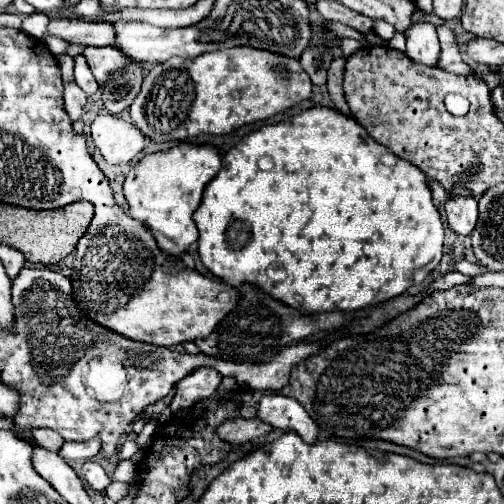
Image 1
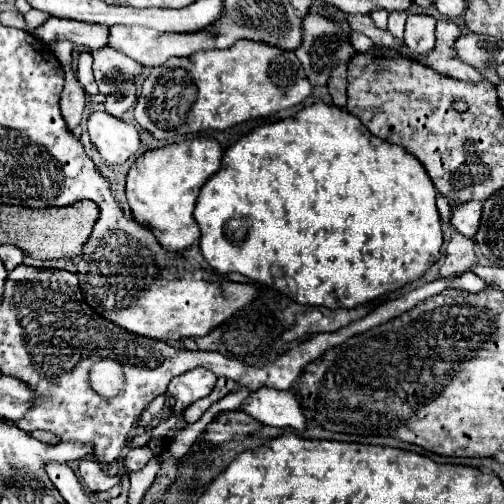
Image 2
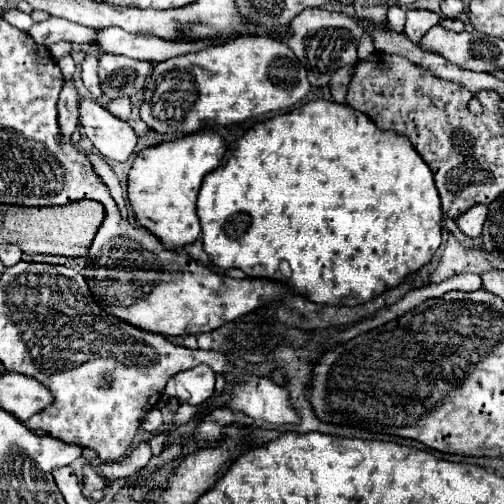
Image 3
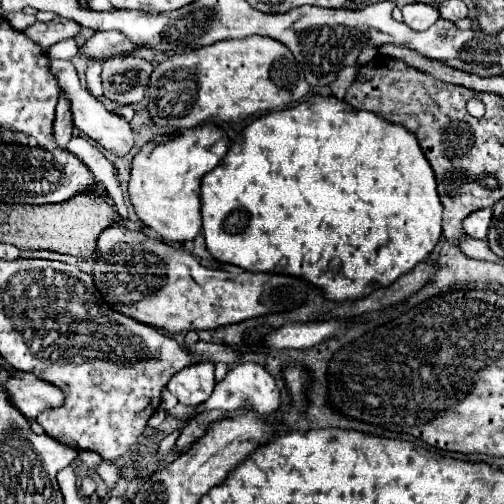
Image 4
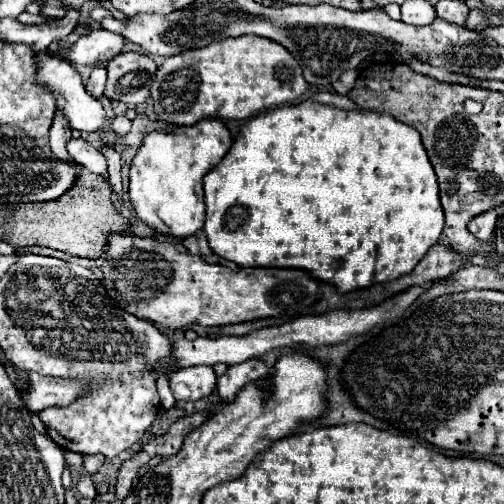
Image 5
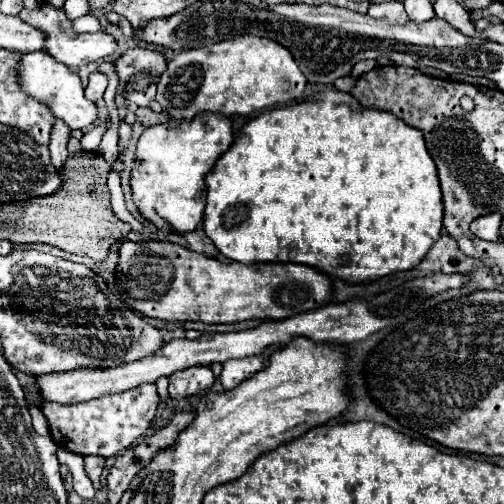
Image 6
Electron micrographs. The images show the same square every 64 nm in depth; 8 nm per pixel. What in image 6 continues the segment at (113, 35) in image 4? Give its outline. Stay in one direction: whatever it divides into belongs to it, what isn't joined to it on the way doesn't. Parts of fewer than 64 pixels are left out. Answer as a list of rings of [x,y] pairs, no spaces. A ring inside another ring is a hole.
[[[42,2],[34,10],[22,8],[22,12],[18,16],[26,24],[30,24],[30,26],[34,26],[34,28],[38,28],[38,30],[42,30],[46,34],[44,50],[54,60],[58,60],[62,64],[68,64],[70,70],[76,70],[76,68],[80,68],[84,64],[90,64],[90,62],[98,62],[98,60],[110,56],[116,50],[116,40],[106,32],[96,32],[96,34],[78,34],[78,32],[74,32],[74,22],[66,16],[64,8],[56,8],[50,2]]]

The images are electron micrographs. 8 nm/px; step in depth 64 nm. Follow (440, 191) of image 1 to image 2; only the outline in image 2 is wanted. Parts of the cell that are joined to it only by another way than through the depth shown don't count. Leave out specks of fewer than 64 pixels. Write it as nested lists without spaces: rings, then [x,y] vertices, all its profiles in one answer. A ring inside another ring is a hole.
[[[438,192],[437,197],[436,197],[436,205],[437,205],[441,220],[451,225],[450,205],[448,204],[448,201],[446,200],[446,198],[444,198],[442,194],[440,194],[440,192]]]

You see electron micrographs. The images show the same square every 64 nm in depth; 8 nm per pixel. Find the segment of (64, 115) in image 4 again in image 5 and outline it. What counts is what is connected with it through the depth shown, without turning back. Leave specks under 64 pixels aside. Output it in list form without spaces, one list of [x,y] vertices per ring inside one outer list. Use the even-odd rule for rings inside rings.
[[[56,112],[54,124],[50,128],[50,148],[58,160],[68,160],[68,152],[66,152],[68,140],[70,140],[70,126],[64,120],[64,116],[60,116],[60,112]]]

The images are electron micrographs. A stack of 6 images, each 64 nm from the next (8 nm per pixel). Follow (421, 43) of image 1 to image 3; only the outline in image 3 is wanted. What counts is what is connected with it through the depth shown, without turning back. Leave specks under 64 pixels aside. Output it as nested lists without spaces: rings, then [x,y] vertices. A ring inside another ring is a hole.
[[[408,10],[404,32],[412,42],[418,42],[422,32],[428,32],[428,28],[432,28],[438,20],[440,16],[432,10]]]

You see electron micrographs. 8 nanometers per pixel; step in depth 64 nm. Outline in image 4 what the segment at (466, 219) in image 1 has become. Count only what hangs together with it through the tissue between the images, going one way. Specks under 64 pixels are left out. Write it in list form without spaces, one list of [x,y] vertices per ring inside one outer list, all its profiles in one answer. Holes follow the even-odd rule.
[[[482,208],[482,210],[476,210],[474,214],[470,214],[468,220],[464,220],[464,230],[472,238],[486,240],[490,224],[492,224],[492,208]]]

